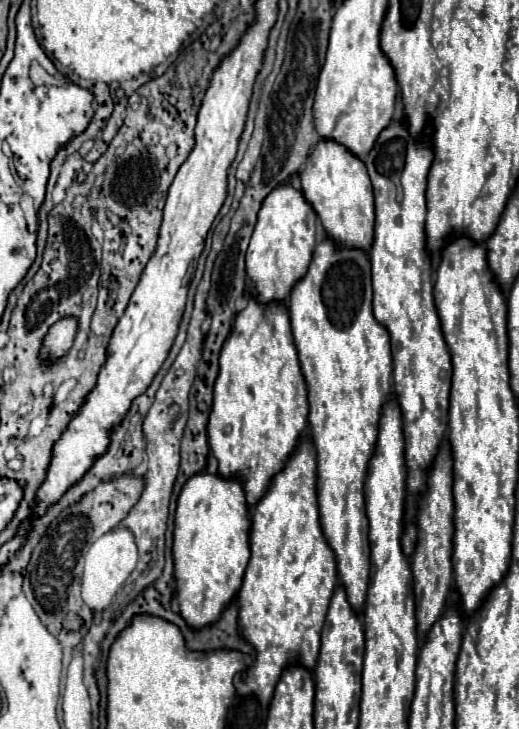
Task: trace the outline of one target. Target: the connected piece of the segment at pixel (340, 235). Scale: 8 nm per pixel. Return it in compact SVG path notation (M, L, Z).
M321 138L305 162L301 184L307 202L315 208L329 238L333 238L339 246L357 246L363 250L371 248L375 204L369 174L361 158L339 142L333 142L333 138Z

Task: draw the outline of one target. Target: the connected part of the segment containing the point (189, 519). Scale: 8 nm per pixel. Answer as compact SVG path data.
M197 472L185 482L177 500L173 560L179 612L191 628L219 620L223 608L239 592L251 554L249 530L249 504L241 480Z

